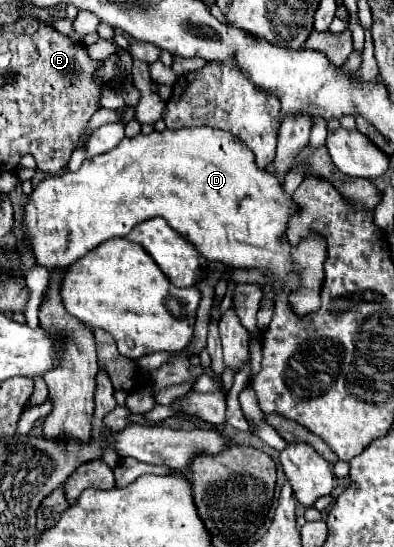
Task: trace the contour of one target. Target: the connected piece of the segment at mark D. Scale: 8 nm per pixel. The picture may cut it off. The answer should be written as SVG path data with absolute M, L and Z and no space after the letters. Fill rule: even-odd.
M186 127L186 129L164 129L164 131L152 131L150 135L136 135L136 137L124 137L112 151L106 151L102 155L94 155L94 157L88 157L82 167L78 171L64 171L60 175L52 175L52 177L46 177L42 179L34 189L32 193L28 195L28 201L24 205L24 219L22 219L22 243L26 245L32 261L36 265L42 265L46 267L48 271L54 271L54 269L66 269L66 265L72 265L78 257L86 255L90 249L94 249L96 245L100 245L102 241L108 241L112 237L126 237L138 223L146 221L146 219L152 219L152 217L164 217L168 221L168 225L172 229L176 229L178 233L182 233L186 239L190 239L196 249L208 259L208 261L222 261L226 263L228 267L234 267L234 269L262 269L270 275L270 285L274 291L278 289L288 289L292 291L292 295L288 297L288 301L292 303L292 309L302 315L302 313L312 313L320 307L320 283L324 279L324 259L326 259L326 243L322 241L322 237L308 237L304 239L298 247L290 247L288 241L280 241L280 235L286 231L286 223L288 223L288 217L290 213L296 209L294 201L290 195L286 195L280 187L280 181L270 175L268 171L262 171L254 165L254 153L242 143L238 141L238 137L234 137L232 133L228 131L222 131L222 129L212 129L212 127Z

